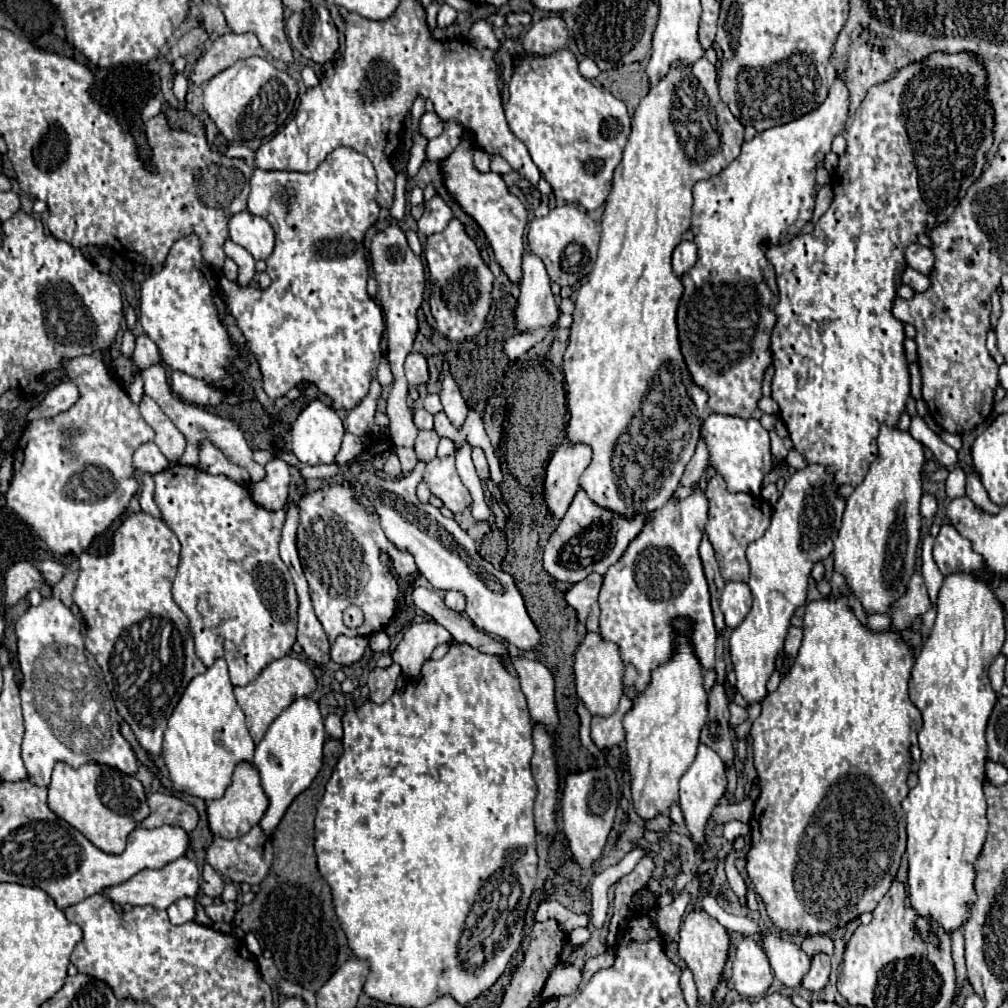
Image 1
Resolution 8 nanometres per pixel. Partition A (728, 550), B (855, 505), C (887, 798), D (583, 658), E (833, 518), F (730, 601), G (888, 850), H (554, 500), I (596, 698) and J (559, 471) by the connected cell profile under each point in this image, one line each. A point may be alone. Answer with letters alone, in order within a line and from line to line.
A
B
C G
D I
E
F
H J

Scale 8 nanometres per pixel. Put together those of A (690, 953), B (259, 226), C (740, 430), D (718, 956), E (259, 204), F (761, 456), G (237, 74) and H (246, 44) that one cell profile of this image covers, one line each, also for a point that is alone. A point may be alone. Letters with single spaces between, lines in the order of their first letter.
A D
B
C F
E
G
H

